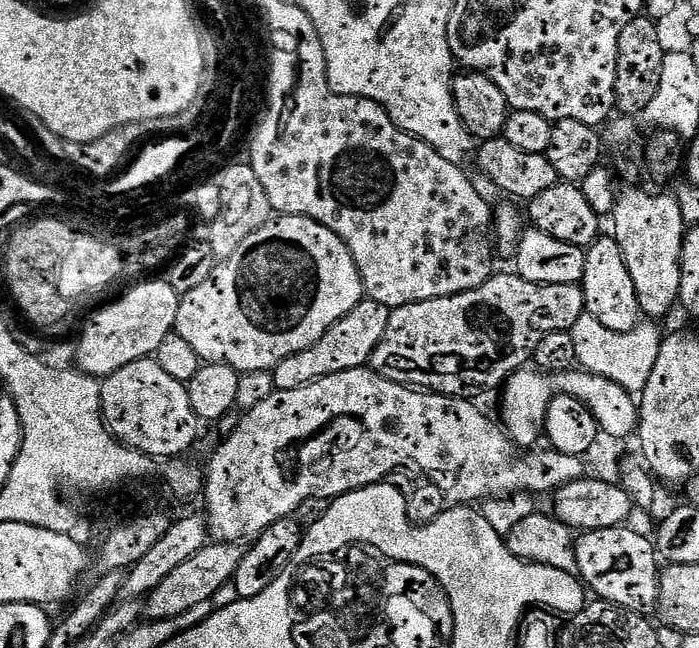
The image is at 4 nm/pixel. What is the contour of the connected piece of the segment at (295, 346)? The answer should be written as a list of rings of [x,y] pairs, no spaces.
[[[279,215],[269,220],[266,226],[260,227],[258,231],[244,239],[242,245],[238,246],[238,250],[234,254],[215,263],[214,270],[204,284],[200,284],[194,290],[181,295],[174,332],[192,346],[192,349],[203,363],[228,365],[239,374],[272,372],[287,357],[305,351],[318,343],[332,326],[345,318],[363,299],[365,299],[364,280],[361,278],[353,255],[350,254],[349,247],[342,242],[342,238],[339,238],[338,234],[334,234],[329,227],[322,226],[321,223],[314,222],[313,219],[308,219],[305,216]]]

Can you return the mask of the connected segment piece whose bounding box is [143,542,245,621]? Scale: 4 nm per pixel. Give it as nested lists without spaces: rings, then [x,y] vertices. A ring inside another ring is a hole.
[[[209,542],[194,558],[182,562],[143,601],[143,615],[149,621],[177,618],[197,605],[207,605],[224,587],[233,583],[233,576],[242,562],[245,549],[240,544]]]

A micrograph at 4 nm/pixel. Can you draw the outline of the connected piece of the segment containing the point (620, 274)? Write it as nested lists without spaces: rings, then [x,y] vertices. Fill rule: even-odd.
[[[607,235],[598,237],[585,251],[586,270],[580,283],[585,296],[585,311],[587,315],[597,318],[606,329],[628,333],[641,323],[640,303],[634,280],[626,268],[625,259],[622,258],[621,247],[618,246],[615,237]]]

